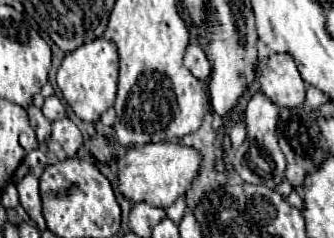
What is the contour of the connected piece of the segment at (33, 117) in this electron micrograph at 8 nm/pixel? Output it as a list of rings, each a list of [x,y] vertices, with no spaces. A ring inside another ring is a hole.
[[[29,105],[29,107],[27,107],[27,113],[29,113],[31,127],[33,127],[33,131],[37,133],[39,147],[45,149],[45,143],[47,143],[47,139],[49,139],[49,135],[51,135],[51,121],[49,121],[49,119],[41,113],[41,109],[35,107],[35,105]]]

